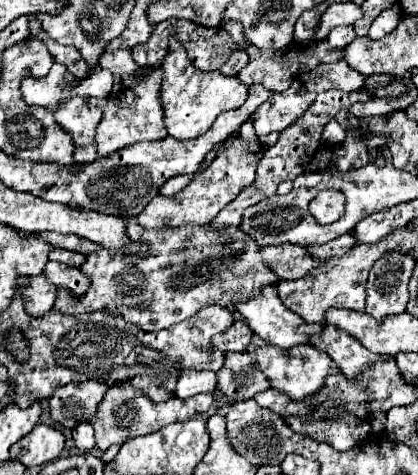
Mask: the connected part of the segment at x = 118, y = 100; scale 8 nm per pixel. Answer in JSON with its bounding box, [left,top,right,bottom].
[97,50,167,154]

